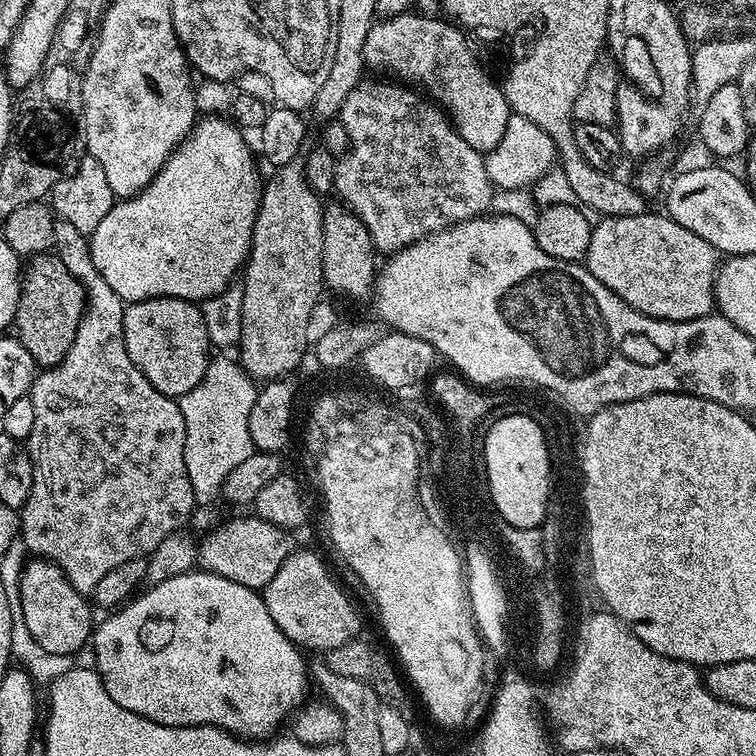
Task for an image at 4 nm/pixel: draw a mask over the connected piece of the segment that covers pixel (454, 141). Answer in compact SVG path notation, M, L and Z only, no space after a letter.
M364 78L360 81L360 84L354 86L354 90L350 92L350 96L346 98L345 104L339 112L338 118L346 126L346 134L350 134L350 148L347 156L339 157L336 166L336 186L334 192L335 195L341 196L337 197L363 222L366 230L370 230L370 238L374 242L377 253L391 254L393 252L401 252L406 245L413 244L415 240L422 240L430 234L440 232L444 228L449 228L452 224L466 222L467 220L474 219L476 216L485 215L491 209L488 207L492 204L494 185L491 178L488 177L488 171L484 165L484 156L478 150L474 150L474 146L467 144L456 133L451 120L448 119L447 115L431 99L425 98L419 91L413 90L403 83L385 82L380 78L372 79L376 80Z

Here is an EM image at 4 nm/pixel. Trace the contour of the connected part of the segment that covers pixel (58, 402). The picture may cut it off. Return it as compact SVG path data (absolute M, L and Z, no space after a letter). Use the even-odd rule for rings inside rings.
M57 219L54 226L54 252L59 256L62 266L70 270L82 282L84 287L84 317L78 326L78 334L74 334L74 346L53 368L45 368L37 375L36 381L32 383L31 398L34 402L34 430L30 430L26 441L26 447L32 459L34 478L32 479L32 493L26 498L24 507L18 512L18 532L25 542L29 553L41 560L49 560L52 564L58 565L70 578L70 586L78 590L84 597L91 597L93 590L106 578L114 566L122 566L122 562L130 562L139 556L147 557L170 534L181 531L184 524L192 516L192 511L198 508L194 496L194 489L190 484L190 477L186 472L186 463L183 458L183 447L186 443L186 422L183 421L182 412L175 399L166 397L158 392L147 381L146 374L131 361L126 350L126 342L123 340L123 316L126 302L118 294L114 294L113 288L106 283L106 278L98 274L98 266L92 261L92 246L89 237L82 230L78 230L62 219Z

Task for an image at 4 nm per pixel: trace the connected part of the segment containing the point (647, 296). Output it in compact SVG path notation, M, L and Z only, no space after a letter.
M645 210L637 216L605 216L597 219L590 238L590 250L586 257L586 267L590 274L594 274L594 278L598 278L598 282L602 282L602 286L609 288L622 302L626 302L631 308L638 310L642 314L653 316L659 320L697 320L709 315L716 303L716 274L718 271L716 248L710 246L710 242L706 242L706 238L698 238L698 234L686 230L686 226L678 226L678 222L674 222L666 214L660 213L659 216L658 213L652 212L652 210Z

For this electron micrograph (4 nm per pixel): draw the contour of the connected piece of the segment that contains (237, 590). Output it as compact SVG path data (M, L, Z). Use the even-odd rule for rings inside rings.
M193 570L170 578L161 584L153 584L147 590L141 591L139 595L128 601L127 604L115 609L104 621L95 625L90 641L92 656L96 673L102 678L106 686L106 694L122 706L122 710L130 710L142 718L150 718L150 722L158 722L162 726L174 726L175 728L193 728L199 724L214 726L224 732L230 732L234 736L241 737L253 742L263 741L271 737L277 731L276 727L286 721L309 699L308 684L310 688L310 668L300 655L301 649L292 643L278 626L274 626L274 618L266 610L266 602L263 595L255 588L247 588L230 581L229 578L220 577L218 574L203 570Z

